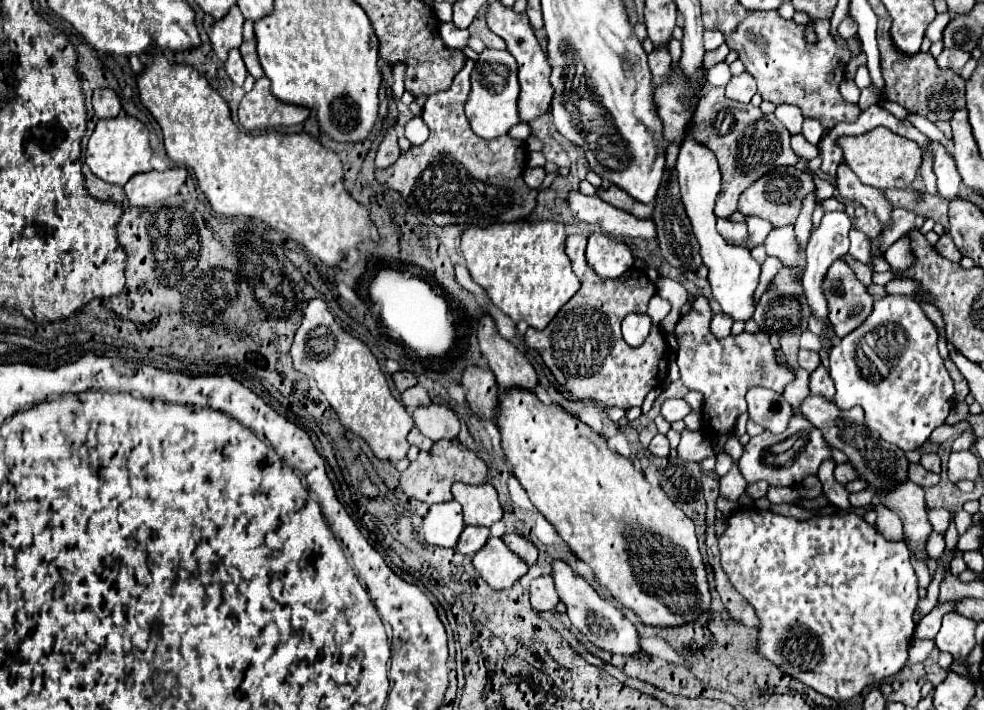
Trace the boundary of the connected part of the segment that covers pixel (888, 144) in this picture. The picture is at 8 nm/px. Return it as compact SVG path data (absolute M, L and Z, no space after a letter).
M877 127L859 137L841 137L839 145L843 149L845 163L853 169L853 173L861 179L861 183L885 189L905 189L911 187L919 173L921 165L921 147L905 137L895 135L885 127Z

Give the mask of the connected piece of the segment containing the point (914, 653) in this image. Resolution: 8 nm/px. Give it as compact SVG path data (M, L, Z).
M915 639L911 645L909 645L909 659L907 659L907 665L915 665L915 663L923 663L929 653L935 649L935 641L921 641L921 639Z

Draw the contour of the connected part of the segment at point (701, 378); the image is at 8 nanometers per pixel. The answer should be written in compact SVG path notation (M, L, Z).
M697 297L693 301L693 309L687 317L681 317L675 333L679 341L677 365L681 371L681 379L689 389L703 393L703 433L709 439L717 439L733 431L733 425L741 413L747 411L745 393L749 387L763 385L783 393L783 387L793 379L793 373L781 367L773 357L775 349L769 341L769 335L763 331L741 335L729 335L725 339L713 337L709 329L711 309L705 297Z

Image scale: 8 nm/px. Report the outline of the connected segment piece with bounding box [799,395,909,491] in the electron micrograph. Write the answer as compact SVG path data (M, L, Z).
M809 395L805 397L805 401L799 405L801 415L805 415L825 437L825 441L835 447L841 449L853 467L857 467L859 477L869 481L869 487L879 491L879 489L891 489L897 483L907 479L907 467L909 461L905 459L905 453L899 447L893 447L891 443L885 443L877 431L869 429L865 425L865 415L861 407L853 407L853 409L839 409L833 401L829 399L821 399L821 395Z

